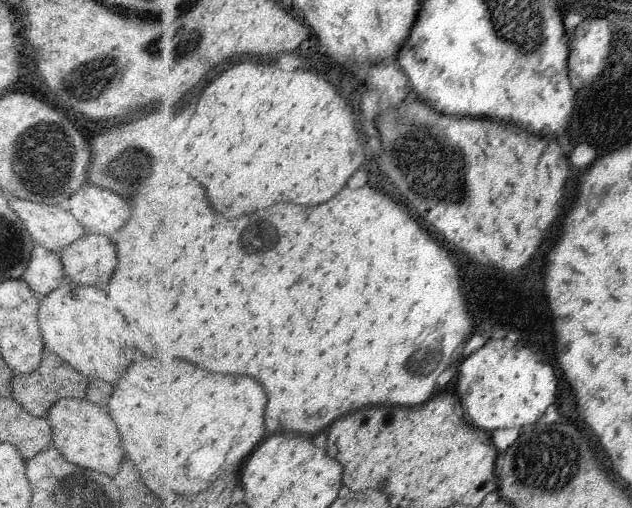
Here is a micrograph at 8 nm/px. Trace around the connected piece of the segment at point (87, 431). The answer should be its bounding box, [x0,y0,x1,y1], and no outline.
[45,398,126,477]

